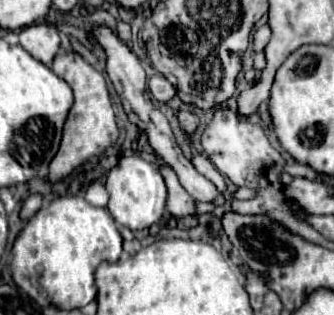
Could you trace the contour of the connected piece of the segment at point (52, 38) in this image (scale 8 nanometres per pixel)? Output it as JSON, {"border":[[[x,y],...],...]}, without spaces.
{"border":[[[31,24],[19,30],[19,44],[33,58],[51,68],[51,62],[59,52],[59,34],[51,24]]]}

